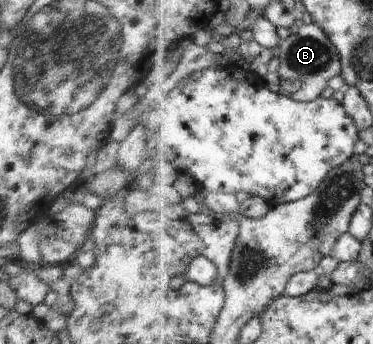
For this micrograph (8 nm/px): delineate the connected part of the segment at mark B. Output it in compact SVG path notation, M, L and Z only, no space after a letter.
M315 22L293 31L287 39L282 40L280 47L280 92L296 100L312 102L319 99L328 88L330 80L342 74L343 64L339 48L329 38L328 33Z

